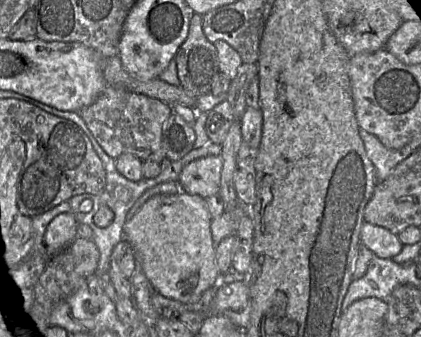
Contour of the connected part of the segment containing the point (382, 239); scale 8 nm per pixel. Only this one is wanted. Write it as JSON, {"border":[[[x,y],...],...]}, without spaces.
{"border":[[[365,221],[362,225],[360,236],[361,244],[364,244],[374,255],[381,258],[393,258],[404,246],[397,234],[384,227]]]}

